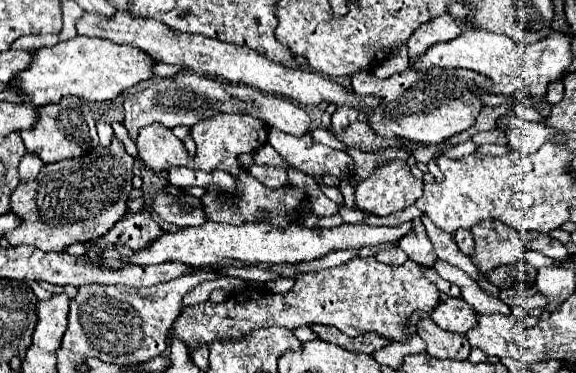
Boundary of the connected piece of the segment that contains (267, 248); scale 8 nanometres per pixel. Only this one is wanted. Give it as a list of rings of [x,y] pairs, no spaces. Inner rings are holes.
[[[203,223],[197,227],[181,227],[175,233],[159,235],[145,251],[133,251],[125,263],[133,265],[159,265],[165,261],[177,261],[189,267],[209,267],[221,261],[235,261],[237,265],[255,265],[255,263],[299,263],[299,261],[313,261],[323,257],[335,249],[349,249],[349,247],[371,247],[385,241],[399,241],[403,235],[411,233],[411,223],[401,223],[397,227],[369,227],[369,225],[347,225],[335,229],[313,231],[307,227],[289,225],[285,231],[269,223],[245,223],[241,227],[223,225],[223,223]]]

